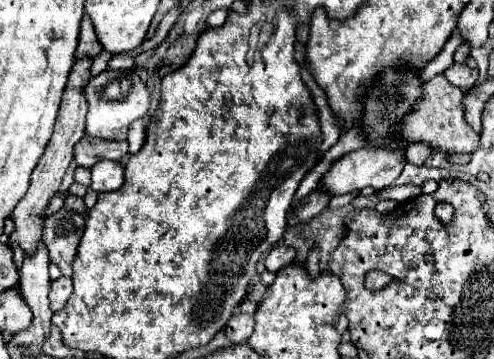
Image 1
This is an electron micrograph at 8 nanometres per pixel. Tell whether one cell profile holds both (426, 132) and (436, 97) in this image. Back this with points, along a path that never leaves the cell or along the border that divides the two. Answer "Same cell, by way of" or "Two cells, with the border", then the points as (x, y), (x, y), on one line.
Same cell, by way of (438, 117)

